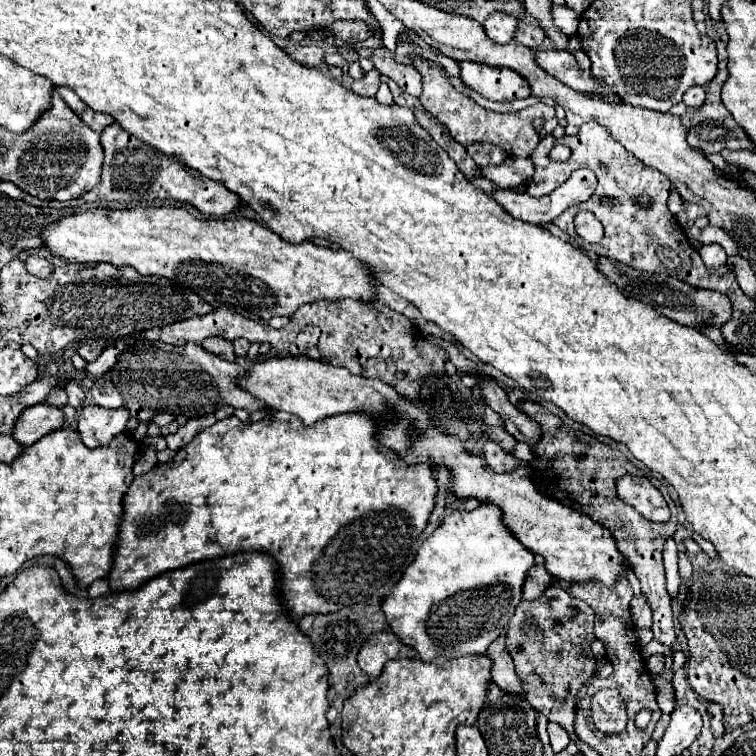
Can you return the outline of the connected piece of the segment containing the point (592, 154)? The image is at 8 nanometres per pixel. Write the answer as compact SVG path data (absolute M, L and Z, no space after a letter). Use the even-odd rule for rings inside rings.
M589 122L589 124L583 124L579 128L579 134L577 136L565 136L561 140L553 138L551 134L545 136L539 146L535 148L535 152L531 154L531 160L535 164L535 174L531 178L531 182L527 184L527 194L532 197L541 197L550 194L555 188L561 186L573 170L577 168L591 168L599 180L597 184L597 190L595 194L591 196L589 202L583 202L579 204L577 208L569 208L565 210L561 216L557 216L553 220L555 226L559 226L561 230L565 230L571 238L575 238L579 242L581 248L585 250L593 250L595 254L599 256L609 256L611 260L615 262L621 262L621 264L629 264L637 270L645 270L645 272L655 272L655 270L661 270L663 264L659 264L657 260L657 254L655 254L655 246L669 246L673 248L679 258L681 258L681 268L675 272L677 278L697 286L697 288L707 288L707 290L719 290L723 294L729 296L731 300L731 306L735 310L741 310L743 314L751 314L755 310L755 302L751 298L747 298L743 294L743 290L739 288L737 280L735 280L735 272L731 270L731 266L721 266L717 270L709 270L705 268L699 252L689 244L687 236L683 234L683 230L679 228L677 220L669 214L667 210L667 198L669 198L669 190L671 190L671 180L657 172L655 168L649 168L645 164L641 164L641 160L637 160L631 152L627 152L621 144L617 144L609 132L605 128L601 128L597 122ZM555 144L565 144L571 148L571 158L565 160L565 162L551 162L549 158L549 152ZM639 194L649 194L653 198L653 206L649 210L643 210L635 204L635 198ZM601 198L611 198L613 200L613 206L603 206L601 204ZM581 210L589 210L595 214L595 218L603 224L605 228L605 236L599 244L587 244L583 242L575 228L573 228L573 218L577 212ZM651 242L655 242L655 246L651 246Z

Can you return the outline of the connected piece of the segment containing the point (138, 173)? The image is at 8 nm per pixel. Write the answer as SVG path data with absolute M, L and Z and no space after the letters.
M117 122L107 126L101 134L101 146L105 150L101 182L95 188L99 200L109 204L141 204L143 200L179 200L195 206L205 216L225 216L239 208L237 196L217 182L189 182L189 172L177 164L171 156L159 154L155 148L143 144L139 138L125 132Z

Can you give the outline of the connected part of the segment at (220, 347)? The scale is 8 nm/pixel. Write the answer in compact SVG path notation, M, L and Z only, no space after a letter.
M213 336L213 338L209 338L209 340L203 340L203 344L201 344L201 346L203 346L207 352L211 352L211 354L217 354L217 356L227 358L229 362L233 362L233 360L235 360L233 344L231 344L229 340L221 340L221 338Z

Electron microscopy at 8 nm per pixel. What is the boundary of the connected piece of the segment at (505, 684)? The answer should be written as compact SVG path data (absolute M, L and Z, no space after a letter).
M501 632L501 636L497 640L493 640L493 644L489 646L487 654L493 660L493 664L491 664L491 676L499 684L499 688L523 694L521 692L521 682L517 680L515 668L513 668L513 660L511 660L507 648L505 648L505 640L507 640L507 634Z

